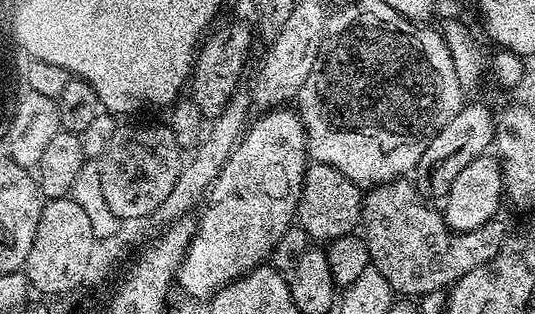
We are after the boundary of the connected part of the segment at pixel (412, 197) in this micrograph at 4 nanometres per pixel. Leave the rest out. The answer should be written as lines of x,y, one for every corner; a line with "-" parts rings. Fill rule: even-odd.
410,179
391,180
388,184
376,184
364,195
361,205
361,235
367,241
371,267
376,268
389,282
392,293
403,298
420,298
430,291
444,291
456,284
469,270
477,270
477,266
485,266
501,250
507,240
509,228
496,218
485,222
485,226
477,226
477,230
455,232
443,220
443,213
438,207
430,208
421,195
420,189

